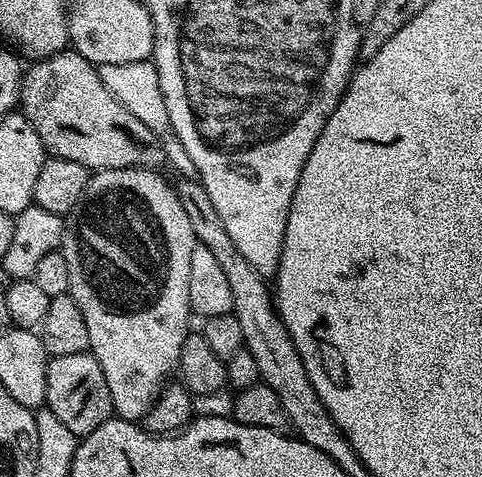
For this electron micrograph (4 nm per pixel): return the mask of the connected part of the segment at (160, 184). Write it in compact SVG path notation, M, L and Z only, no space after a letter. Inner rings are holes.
M140 166L133 168L117 168L101 170L90 175L84 194L71 212L66 215L63 224L62 252L65 265L69 268L69 293L77 300L77 308L81 308L81 316L85 316L85 328L89 328L89 353L101 364L101 372L105 372L105 384L109 384L112 411L127 422L138 423L146 419L149 408L159 398L164 386L168 385L170 374L176 373L181 356L181 344L185 344L192 329L193 311L189 304L189 259L193 257L193 248L197 244L193 236L193 228L189 224L189 216L185 216L185 208L181 208L181 200L177 196L174 185L162 178L159 170L146 170Z

